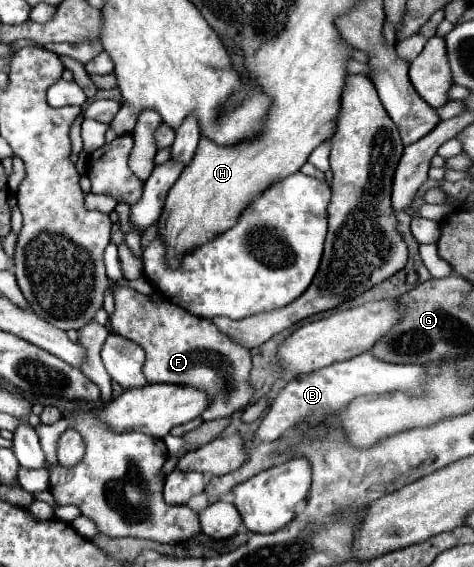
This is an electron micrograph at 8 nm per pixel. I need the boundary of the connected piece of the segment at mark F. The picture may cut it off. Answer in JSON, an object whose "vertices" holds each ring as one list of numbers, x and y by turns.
{"vertices":[[130,287,116,289,116,311,110,317,114,333,132,339,146,351,142,373,148,383,178,383,204,387,210,397,210,407,202,413,202,421,228,417,242,411,252,399,250,385,250,351,218,331,210,319,196,317,182,307,162,301,154,303,148,295,142,295]]}

